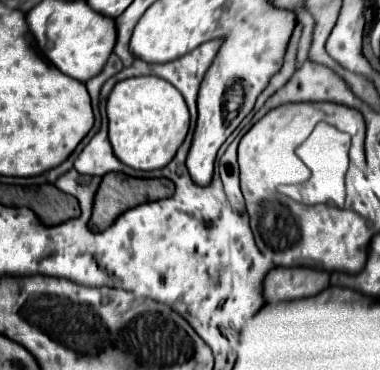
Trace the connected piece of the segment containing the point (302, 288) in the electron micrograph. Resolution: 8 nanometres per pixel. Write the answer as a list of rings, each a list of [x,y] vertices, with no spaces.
[[[273,268],[263,280],[265,304],[307,298],[325,290],[329,272],[315,268]]]

